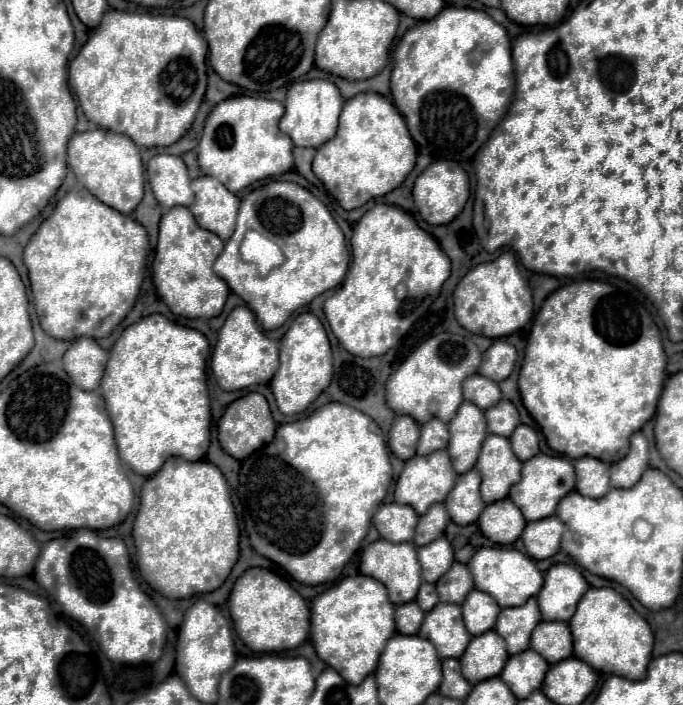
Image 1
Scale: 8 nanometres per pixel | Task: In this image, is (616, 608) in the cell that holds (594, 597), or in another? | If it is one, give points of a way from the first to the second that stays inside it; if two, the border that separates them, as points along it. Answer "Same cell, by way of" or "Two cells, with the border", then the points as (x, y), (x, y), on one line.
Same cell, by way of (605, 614)

